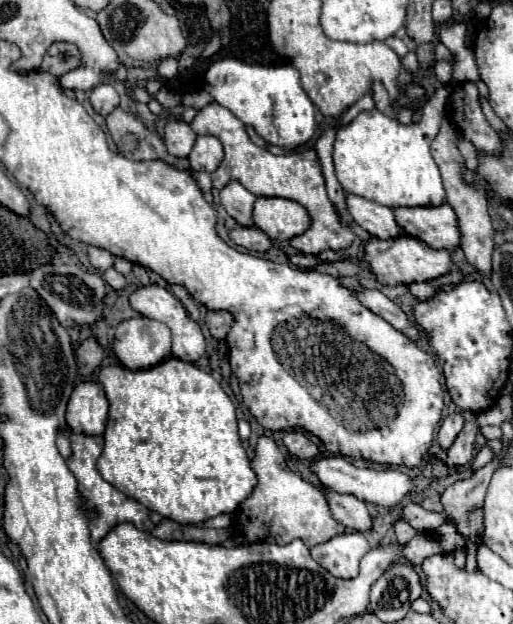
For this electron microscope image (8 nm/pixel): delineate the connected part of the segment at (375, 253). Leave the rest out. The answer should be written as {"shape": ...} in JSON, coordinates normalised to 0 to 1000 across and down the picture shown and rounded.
{"shape":[[[782,377],[770,383],[754,383],[754,386],[723,380],[719,389],[712,393],[712,415],[723,434],[735,441],[735,447],[747,457],[782,457],[782,454],[797,457],[809,450],[840,450],[875,438],[883,428],[879,405],[871,399],[844,399],[828,393],[825,386],[797,380],[797,377]]]}

